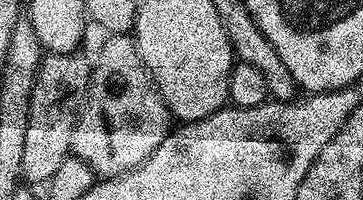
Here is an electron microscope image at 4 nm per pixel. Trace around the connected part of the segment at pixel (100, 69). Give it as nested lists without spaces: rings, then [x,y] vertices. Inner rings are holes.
[[[110,34],[93,57],[92,75],[86,98],[72,133],[72,154],[86,162],[96,176],[103,179],[125,176],[142,165],[158,149],[159,143],[171,131],[171,114],[157,93],[152,78],[146,72],[137,53],[137,46],[128,34]]]

